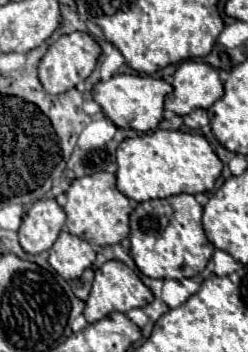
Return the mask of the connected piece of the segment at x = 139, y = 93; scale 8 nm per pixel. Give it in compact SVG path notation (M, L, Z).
M113 75L109 81L99 81L93 87L93 99L101 105L107 119L113 121L115 127L135 129L135 131L153 131L163 119L163 101L165 95L171 93L173 87L163 79L153 79L149 75Z

